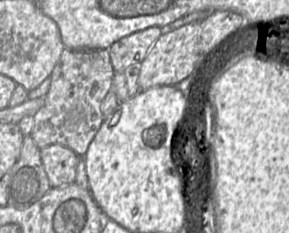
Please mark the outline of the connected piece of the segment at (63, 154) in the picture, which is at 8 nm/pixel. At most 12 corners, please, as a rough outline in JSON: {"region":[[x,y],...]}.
{"region":[[60,144],[40,149],[51,187],[75,182],[80,156]]}

